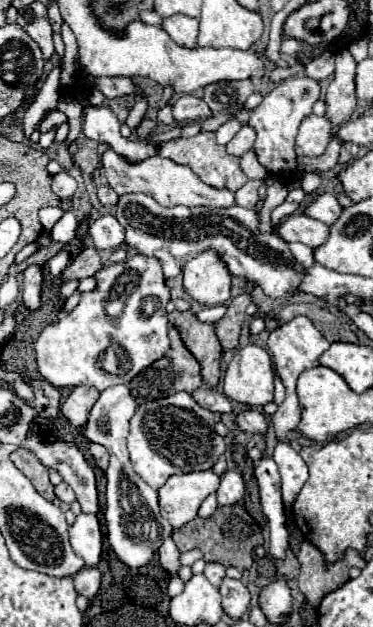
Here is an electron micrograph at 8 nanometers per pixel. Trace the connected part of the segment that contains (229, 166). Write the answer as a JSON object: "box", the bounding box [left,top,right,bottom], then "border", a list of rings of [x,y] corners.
{"box":[158,132,248,192],"border":[[[200,132],[194,138],[176,138],[176,140],[168,140],[168,142],[160,142],[158,154],[174,160],[178,164],[186,164],[194,174],[198,174],[202,178],[202,182],[206,182],[214,188],[228,188],[228,190],[236,192],[238,188],[242,188],[248,182],[246,174],[240,170],[240,158],[230,156],[226,152],[226,146],[216,144],[214,132]]]}

